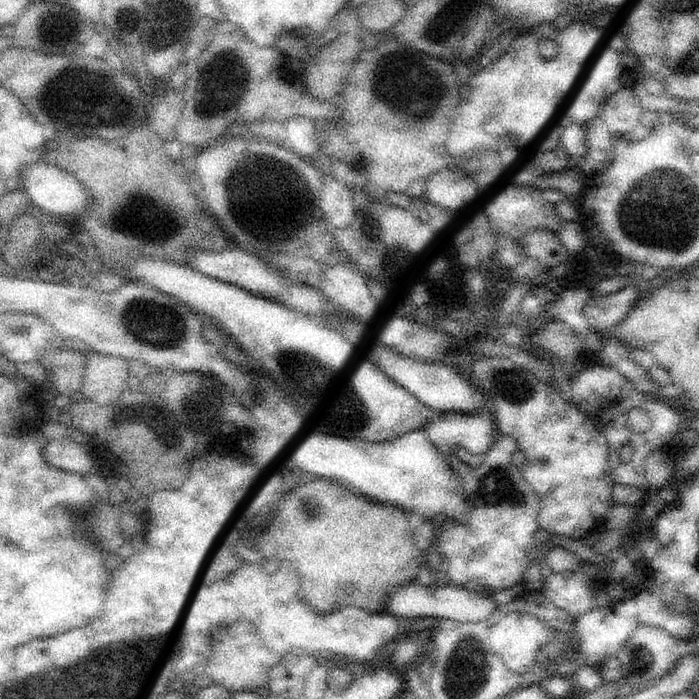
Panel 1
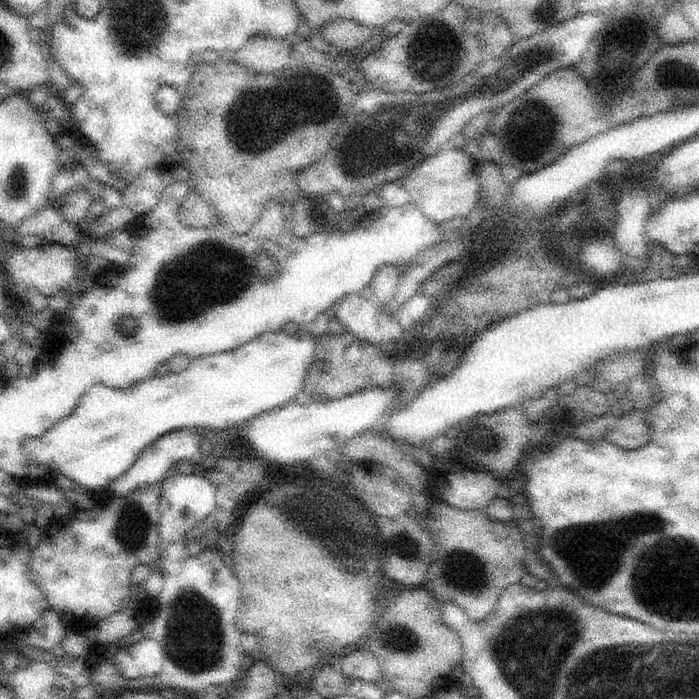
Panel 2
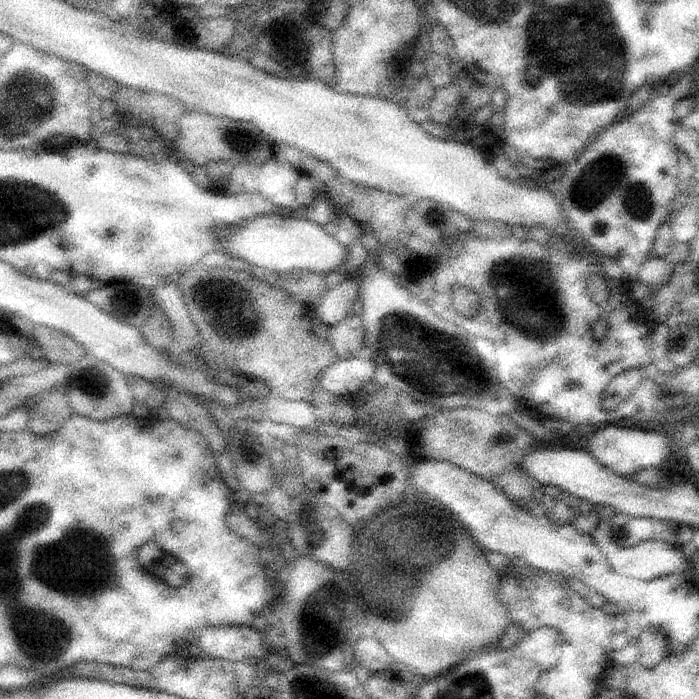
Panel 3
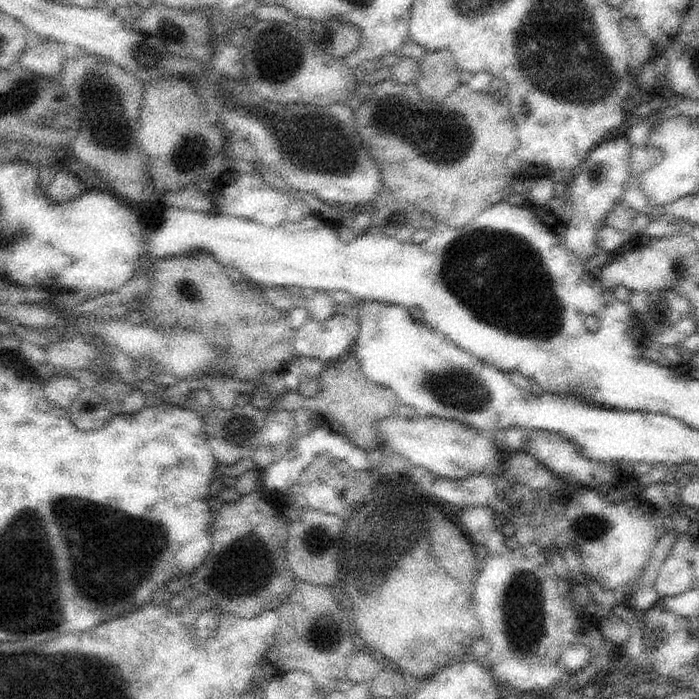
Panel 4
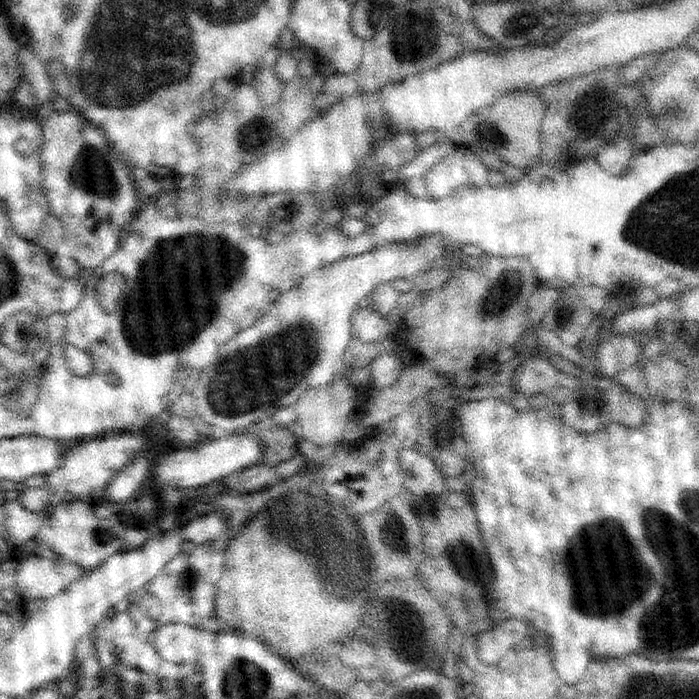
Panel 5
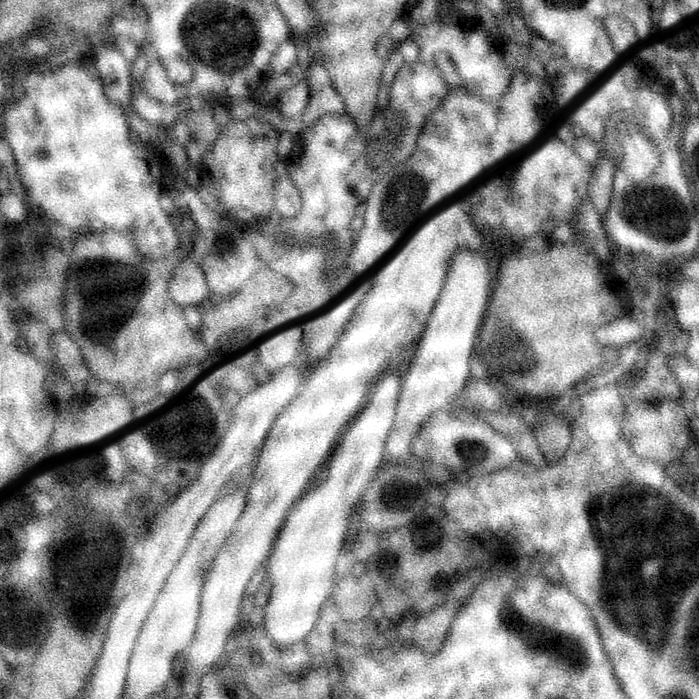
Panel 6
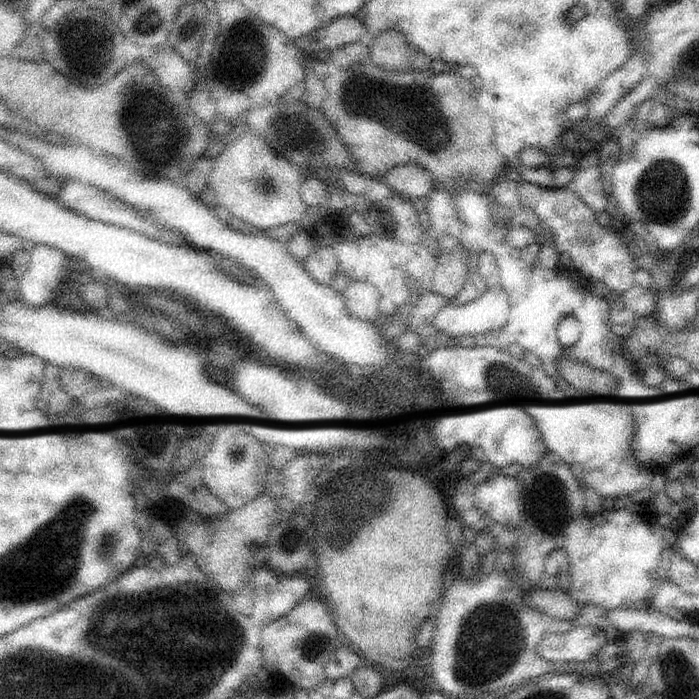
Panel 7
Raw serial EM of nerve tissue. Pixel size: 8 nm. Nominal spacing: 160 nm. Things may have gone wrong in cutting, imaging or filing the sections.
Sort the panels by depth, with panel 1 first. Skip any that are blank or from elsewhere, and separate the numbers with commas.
1, 6, 7, 2, 4, 5, 3

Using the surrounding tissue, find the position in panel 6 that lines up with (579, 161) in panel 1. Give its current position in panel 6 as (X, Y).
(185, 111)

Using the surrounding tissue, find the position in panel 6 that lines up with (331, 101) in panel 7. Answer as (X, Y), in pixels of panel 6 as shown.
(114, 362)

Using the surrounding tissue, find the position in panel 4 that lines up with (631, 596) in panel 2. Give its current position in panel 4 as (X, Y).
(71, 598)

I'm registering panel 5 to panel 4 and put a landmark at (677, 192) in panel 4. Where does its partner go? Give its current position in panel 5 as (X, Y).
(12, 193)

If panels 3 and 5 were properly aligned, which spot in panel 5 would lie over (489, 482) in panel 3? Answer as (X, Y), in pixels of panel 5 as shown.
(221, 482)

